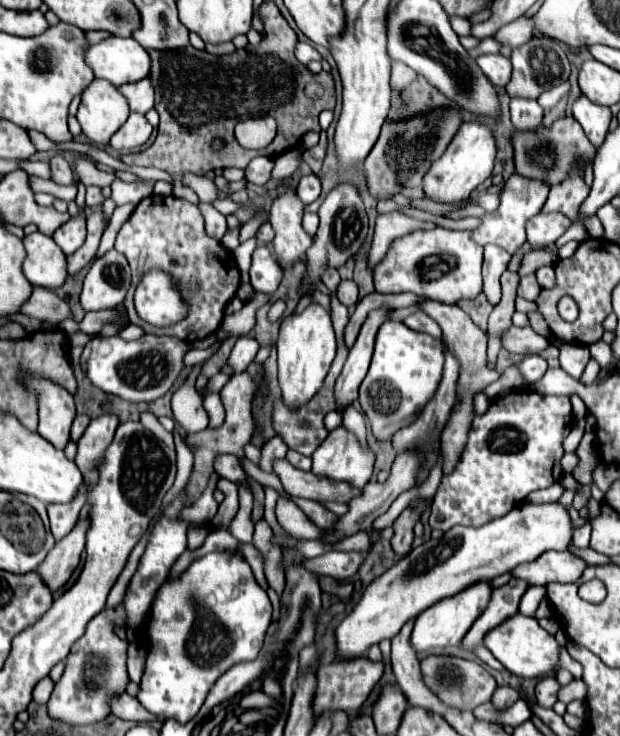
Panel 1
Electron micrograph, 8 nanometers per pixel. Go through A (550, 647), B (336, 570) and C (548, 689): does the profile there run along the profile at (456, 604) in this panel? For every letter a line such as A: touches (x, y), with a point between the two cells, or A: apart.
A: apart
B: apart
C: apart

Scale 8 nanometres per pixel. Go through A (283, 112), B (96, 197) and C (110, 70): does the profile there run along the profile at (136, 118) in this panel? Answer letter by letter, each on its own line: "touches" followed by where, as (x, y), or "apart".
A: touches (134, 151)
B: apart
C: apart

